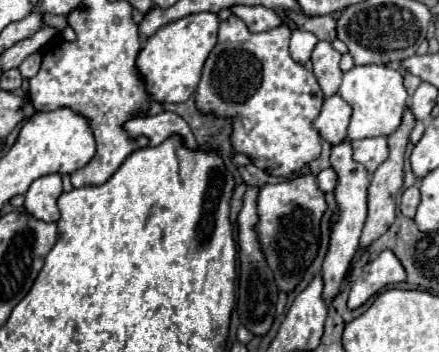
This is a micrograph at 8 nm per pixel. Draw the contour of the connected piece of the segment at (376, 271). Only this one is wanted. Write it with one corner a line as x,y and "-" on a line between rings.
383,251
377,259
367,263
363,279
355,281
349,293
349,309
361,307
371,295
381,291
387,285
395,285
405,281
405,271
399,259
395,259
393,251

